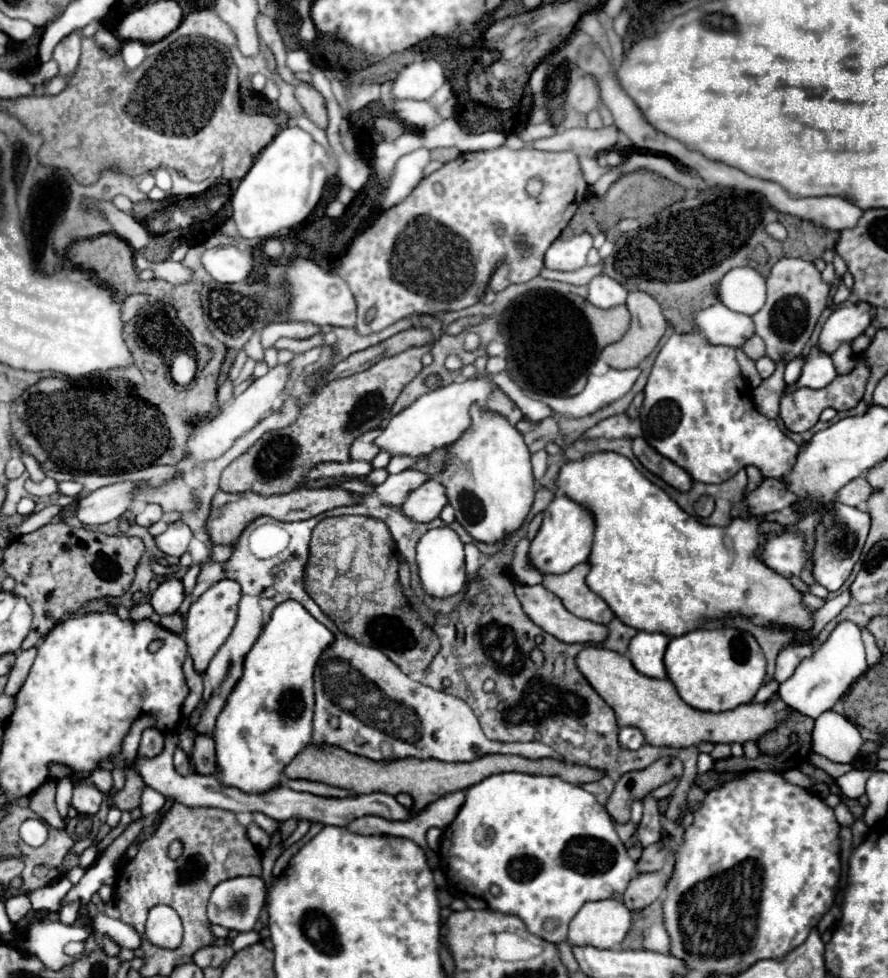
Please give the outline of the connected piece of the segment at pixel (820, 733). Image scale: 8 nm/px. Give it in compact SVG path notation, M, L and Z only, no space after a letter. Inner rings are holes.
M827 710L815 720L813 752L833 762L851 762L861 744L863 740L849 740L849 720L843 714Z

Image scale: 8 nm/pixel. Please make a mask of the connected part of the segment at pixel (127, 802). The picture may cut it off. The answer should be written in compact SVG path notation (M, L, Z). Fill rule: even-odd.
M129 766L127 768L127 784L125 784L125 788L113 796L115 808L119 808L119 810L133 810L133 808L137 808L143 788L145 788L145 782L139 776L137 768Z

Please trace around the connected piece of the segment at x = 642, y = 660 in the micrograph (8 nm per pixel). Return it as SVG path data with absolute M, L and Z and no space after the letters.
M637 632L629 642L627 656L633 662L637 672L651 678L667 678L667 672L663 666L663 654L667 644L669 644L669 638L665 634Z

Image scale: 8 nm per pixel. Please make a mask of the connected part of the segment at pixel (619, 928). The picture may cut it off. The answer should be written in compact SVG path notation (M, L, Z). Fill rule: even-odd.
M621 900L587 902L571 920L567 942L615 950L631 926L631 912Z

